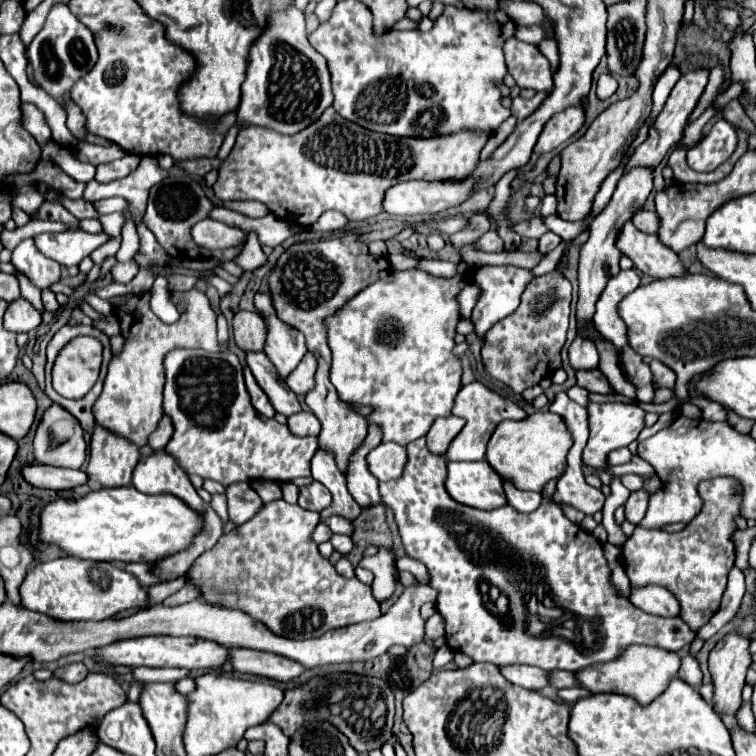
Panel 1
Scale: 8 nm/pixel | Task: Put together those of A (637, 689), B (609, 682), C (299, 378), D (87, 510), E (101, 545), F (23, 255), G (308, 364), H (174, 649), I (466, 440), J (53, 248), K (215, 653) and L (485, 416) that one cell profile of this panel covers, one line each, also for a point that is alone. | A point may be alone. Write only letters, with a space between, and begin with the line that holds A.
A B
C G
D E
F
H K
I L
J

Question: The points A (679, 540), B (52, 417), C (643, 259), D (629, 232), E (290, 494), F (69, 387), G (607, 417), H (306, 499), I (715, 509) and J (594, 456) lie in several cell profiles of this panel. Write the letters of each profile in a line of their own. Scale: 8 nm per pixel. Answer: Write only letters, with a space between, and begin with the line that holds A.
A I
B
C D
E
F
G J
H

